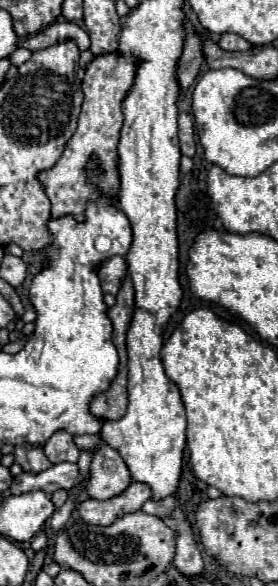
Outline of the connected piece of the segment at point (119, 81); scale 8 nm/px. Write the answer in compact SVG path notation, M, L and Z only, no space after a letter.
M108 53L108 55L98 55L94 61L86 67L86 75L82 81L82 91L84 91L84 103L82 103L82 113L78 119L78 129L68 141L60 161L52 167L40 173L40 181L46 189L46 195L52 201L52 217L60 215L74 215L76 219L84 219L84 205L92 195L92 185L90 179L84 175L82 167L90 161L92 155L96 155L96 163L104 169L104 175L96 177L96 183L102 187L104 193L114 195L118 193L120 187L120 177L118 177L118 139L120 139L120 129L122 129L122 109L120 103L126 97L128 89L134 83L134 59L126 57L122 53Z

